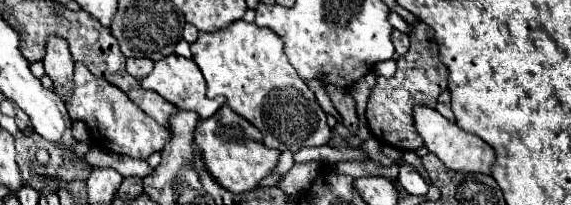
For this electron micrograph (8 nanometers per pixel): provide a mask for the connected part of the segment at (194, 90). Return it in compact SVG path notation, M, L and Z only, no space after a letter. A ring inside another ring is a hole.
M172 53L170 57L164 57L162 61L156 61L154 65L154 71L148 75L148 77L142 77L140 79L140 85L144 89L152 89L156 93L160 93L166 101L170 101L172 105L180 107L180 109L190 109L190 111L196 111L202 119L206 117L212 117L226 101L224 97L214 97L210 99L206 95L206 81L204 81L204 75L200 73L198 65L192 61L192 59L184 59L176 53Z

